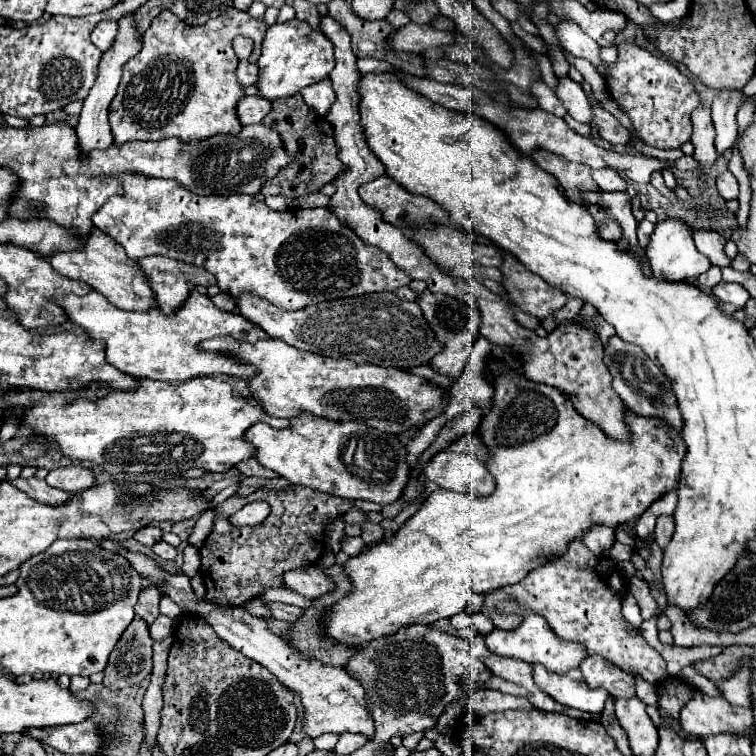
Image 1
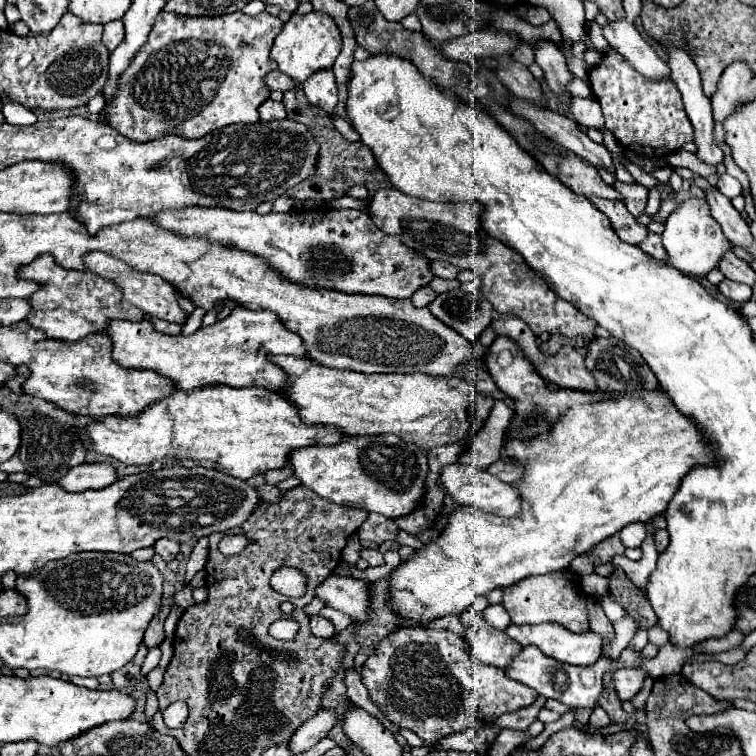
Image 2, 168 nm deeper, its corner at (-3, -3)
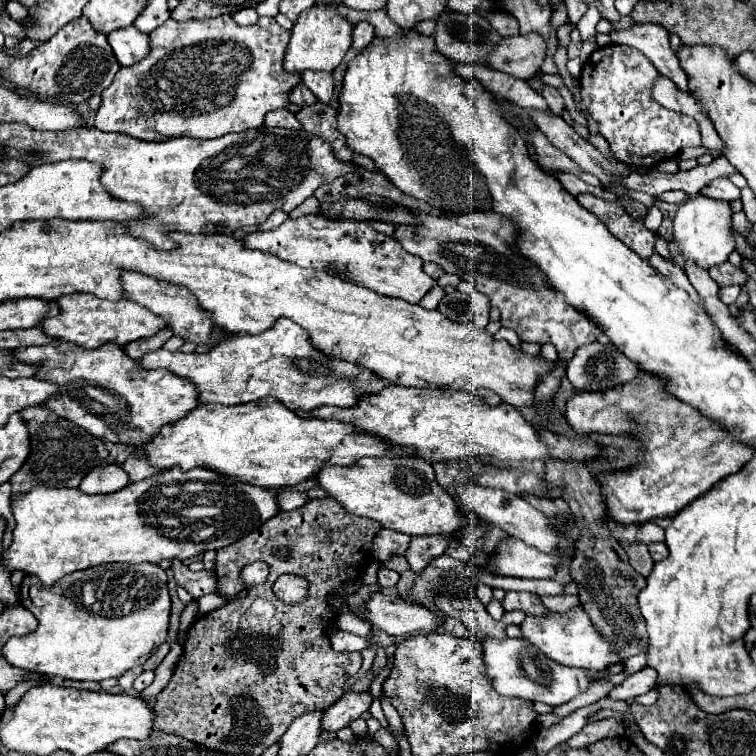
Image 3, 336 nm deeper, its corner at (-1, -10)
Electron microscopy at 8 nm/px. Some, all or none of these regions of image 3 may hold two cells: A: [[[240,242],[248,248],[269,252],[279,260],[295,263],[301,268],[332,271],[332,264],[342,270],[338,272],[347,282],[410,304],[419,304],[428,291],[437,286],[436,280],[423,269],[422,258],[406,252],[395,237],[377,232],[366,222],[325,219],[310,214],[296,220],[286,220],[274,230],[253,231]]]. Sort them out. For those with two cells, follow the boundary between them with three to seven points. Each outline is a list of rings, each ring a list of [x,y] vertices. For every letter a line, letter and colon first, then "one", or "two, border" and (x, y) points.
A: one

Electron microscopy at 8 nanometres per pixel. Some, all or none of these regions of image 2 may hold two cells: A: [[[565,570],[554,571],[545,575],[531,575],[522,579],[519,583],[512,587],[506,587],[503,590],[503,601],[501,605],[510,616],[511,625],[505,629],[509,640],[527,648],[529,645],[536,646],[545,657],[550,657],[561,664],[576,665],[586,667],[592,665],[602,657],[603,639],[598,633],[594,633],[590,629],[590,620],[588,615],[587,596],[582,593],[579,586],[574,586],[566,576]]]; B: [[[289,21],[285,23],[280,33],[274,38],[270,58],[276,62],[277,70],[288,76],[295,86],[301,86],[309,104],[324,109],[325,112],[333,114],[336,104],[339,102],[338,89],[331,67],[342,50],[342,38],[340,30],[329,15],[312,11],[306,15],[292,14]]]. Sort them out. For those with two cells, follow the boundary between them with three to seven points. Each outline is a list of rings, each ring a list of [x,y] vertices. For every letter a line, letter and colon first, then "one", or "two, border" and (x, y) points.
A: two, border (511, 624), (532, 624), (549, 621), (561, 624), (574, 632), (590, 631)
B: two, border (330, 69), (324, 68), (314, 72), (300, 85)

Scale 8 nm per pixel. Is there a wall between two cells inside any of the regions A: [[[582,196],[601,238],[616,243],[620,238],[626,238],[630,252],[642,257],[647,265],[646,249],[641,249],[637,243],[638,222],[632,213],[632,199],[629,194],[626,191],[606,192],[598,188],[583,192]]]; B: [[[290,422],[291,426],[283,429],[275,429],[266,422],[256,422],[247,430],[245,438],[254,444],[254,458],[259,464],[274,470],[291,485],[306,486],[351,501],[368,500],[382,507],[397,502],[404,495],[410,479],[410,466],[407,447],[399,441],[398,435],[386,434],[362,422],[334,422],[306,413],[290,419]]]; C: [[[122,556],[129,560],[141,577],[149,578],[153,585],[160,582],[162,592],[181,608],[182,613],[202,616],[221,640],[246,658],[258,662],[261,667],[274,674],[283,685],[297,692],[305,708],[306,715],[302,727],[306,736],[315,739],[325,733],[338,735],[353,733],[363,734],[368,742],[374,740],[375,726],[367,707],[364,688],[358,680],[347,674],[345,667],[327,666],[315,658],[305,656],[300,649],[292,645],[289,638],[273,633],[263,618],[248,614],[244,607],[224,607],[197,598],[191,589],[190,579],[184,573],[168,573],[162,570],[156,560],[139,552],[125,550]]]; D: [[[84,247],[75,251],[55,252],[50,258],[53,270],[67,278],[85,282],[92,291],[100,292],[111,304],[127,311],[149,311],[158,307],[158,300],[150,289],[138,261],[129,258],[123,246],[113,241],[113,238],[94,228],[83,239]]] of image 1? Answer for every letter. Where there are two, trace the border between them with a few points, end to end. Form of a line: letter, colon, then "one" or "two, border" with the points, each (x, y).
A: two, border (587, 205), (593, 203), (606, 209), (620, 226), (622, 237)
B: one
C: one
D: one

